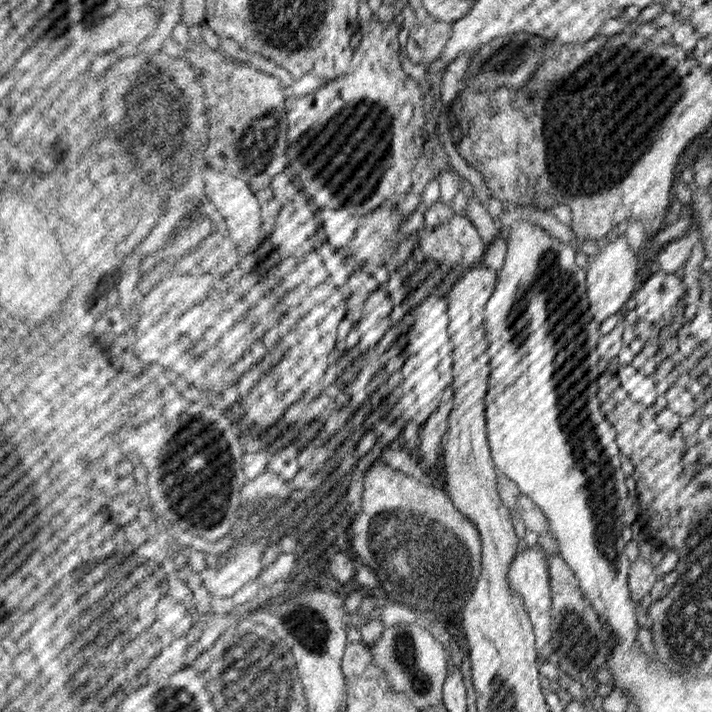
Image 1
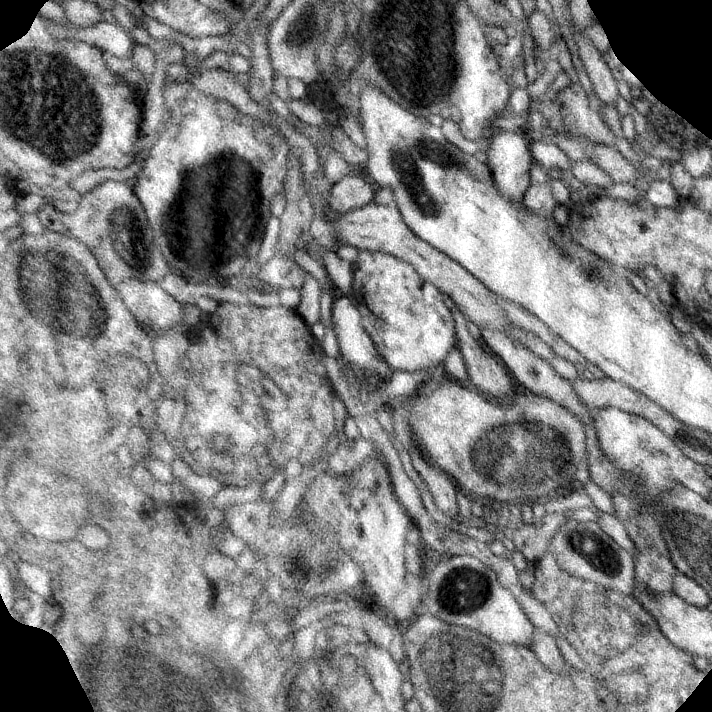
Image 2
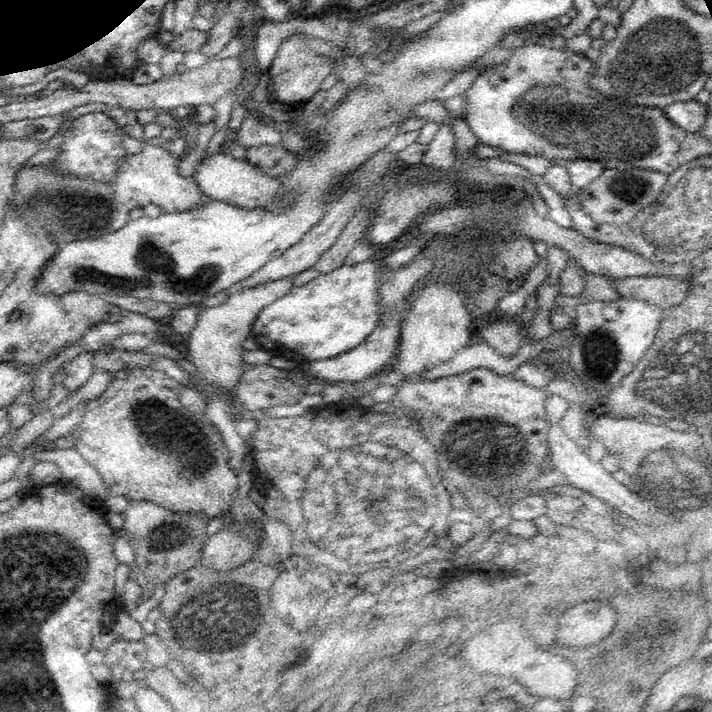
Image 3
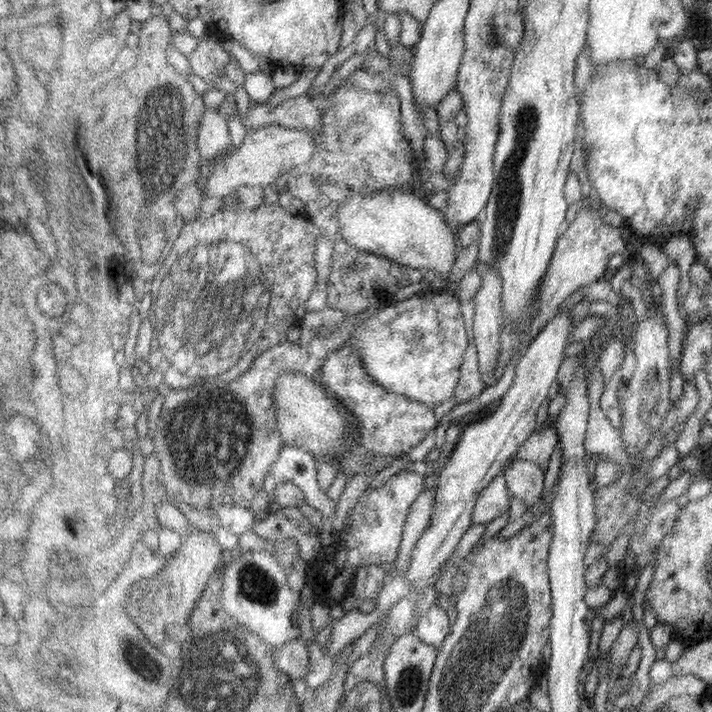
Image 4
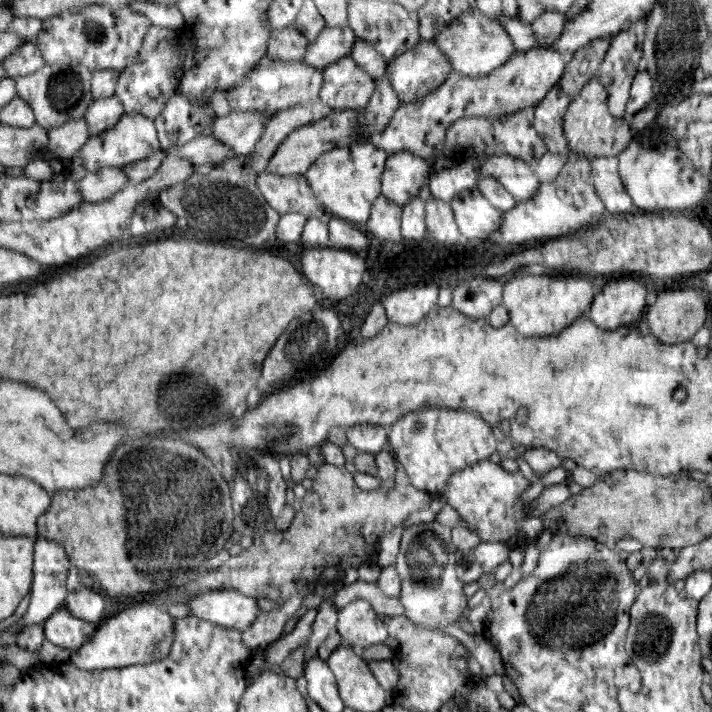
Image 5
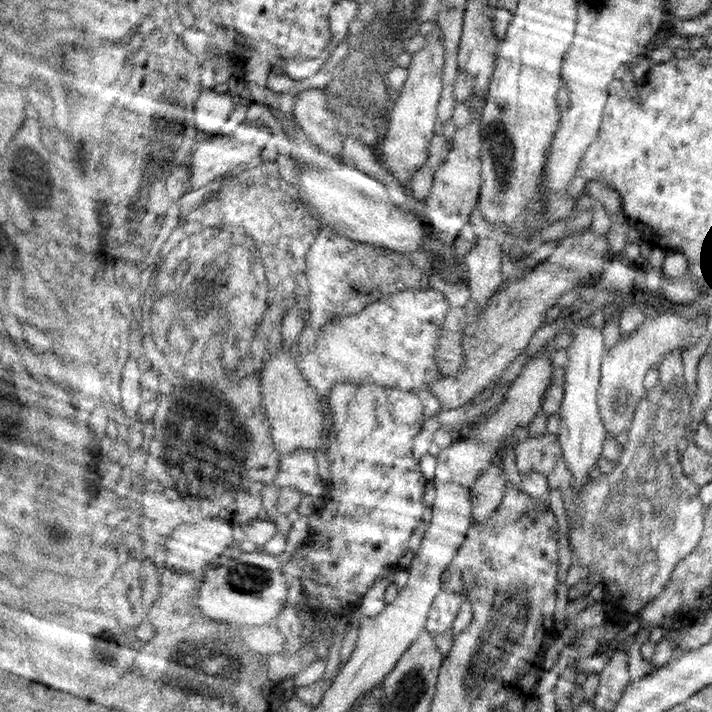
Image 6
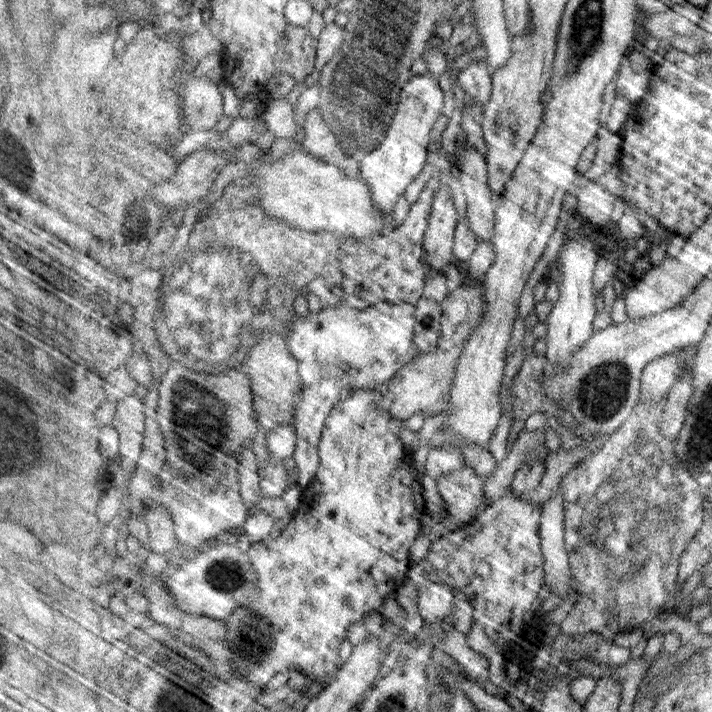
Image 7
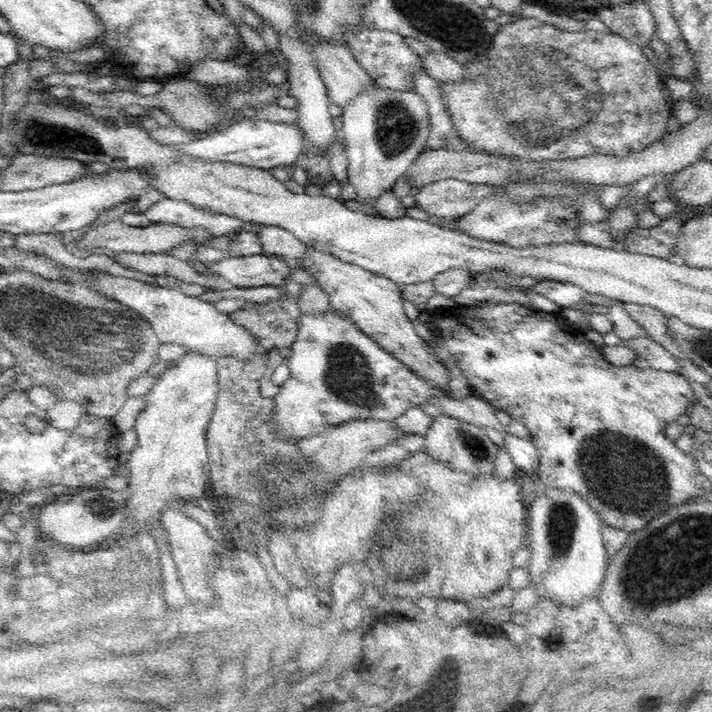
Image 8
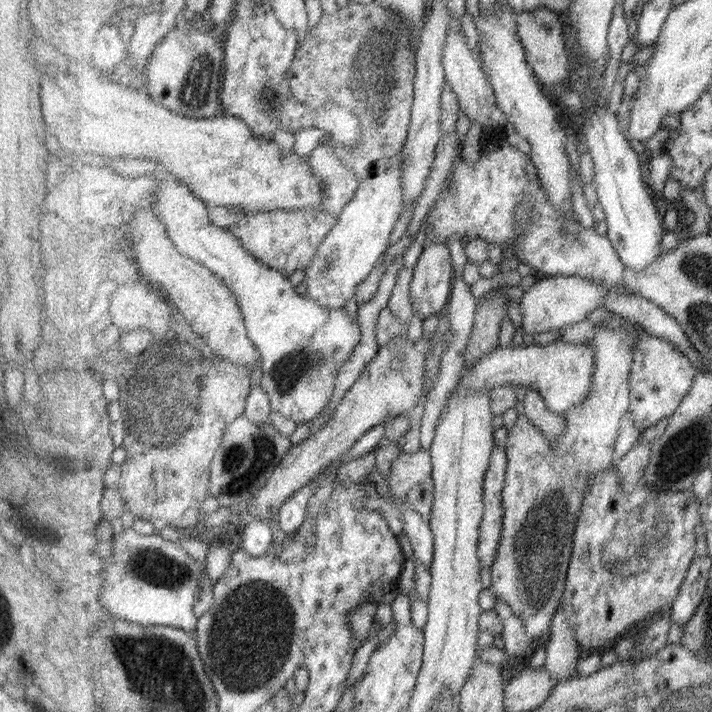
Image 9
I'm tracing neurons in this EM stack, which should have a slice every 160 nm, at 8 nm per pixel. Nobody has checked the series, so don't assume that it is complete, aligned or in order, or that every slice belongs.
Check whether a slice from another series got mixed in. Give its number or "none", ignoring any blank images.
5

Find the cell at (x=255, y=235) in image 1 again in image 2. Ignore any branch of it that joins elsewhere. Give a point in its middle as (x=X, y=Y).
(x=151, y=304)

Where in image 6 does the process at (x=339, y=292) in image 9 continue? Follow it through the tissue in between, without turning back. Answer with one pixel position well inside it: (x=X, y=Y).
(x=414, y=121)

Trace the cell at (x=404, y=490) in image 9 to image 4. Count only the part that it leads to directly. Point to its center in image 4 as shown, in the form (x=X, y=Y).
(x=494, y=503)

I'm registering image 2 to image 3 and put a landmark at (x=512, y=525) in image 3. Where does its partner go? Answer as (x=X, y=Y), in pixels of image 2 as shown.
(x=247, y=560)

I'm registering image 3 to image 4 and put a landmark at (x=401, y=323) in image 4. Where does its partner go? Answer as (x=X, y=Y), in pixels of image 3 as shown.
(x=298, y=346)

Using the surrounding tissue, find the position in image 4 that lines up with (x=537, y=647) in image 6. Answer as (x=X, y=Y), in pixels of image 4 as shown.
(x=531, y=646)

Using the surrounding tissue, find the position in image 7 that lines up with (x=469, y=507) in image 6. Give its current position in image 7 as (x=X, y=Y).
(x=462, y=513)

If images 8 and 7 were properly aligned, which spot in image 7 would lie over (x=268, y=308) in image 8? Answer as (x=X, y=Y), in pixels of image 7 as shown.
(x=397, y=275)

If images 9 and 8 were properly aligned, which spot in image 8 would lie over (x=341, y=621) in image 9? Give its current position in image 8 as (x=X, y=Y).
(x=606, y=380)

